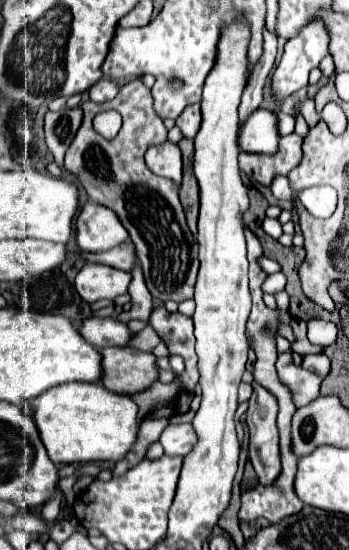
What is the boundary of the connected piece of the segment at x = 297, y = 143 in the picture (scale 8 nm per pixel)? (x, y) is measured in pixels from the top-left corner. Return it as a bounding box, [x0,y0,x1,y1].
[238,134,303,186]

